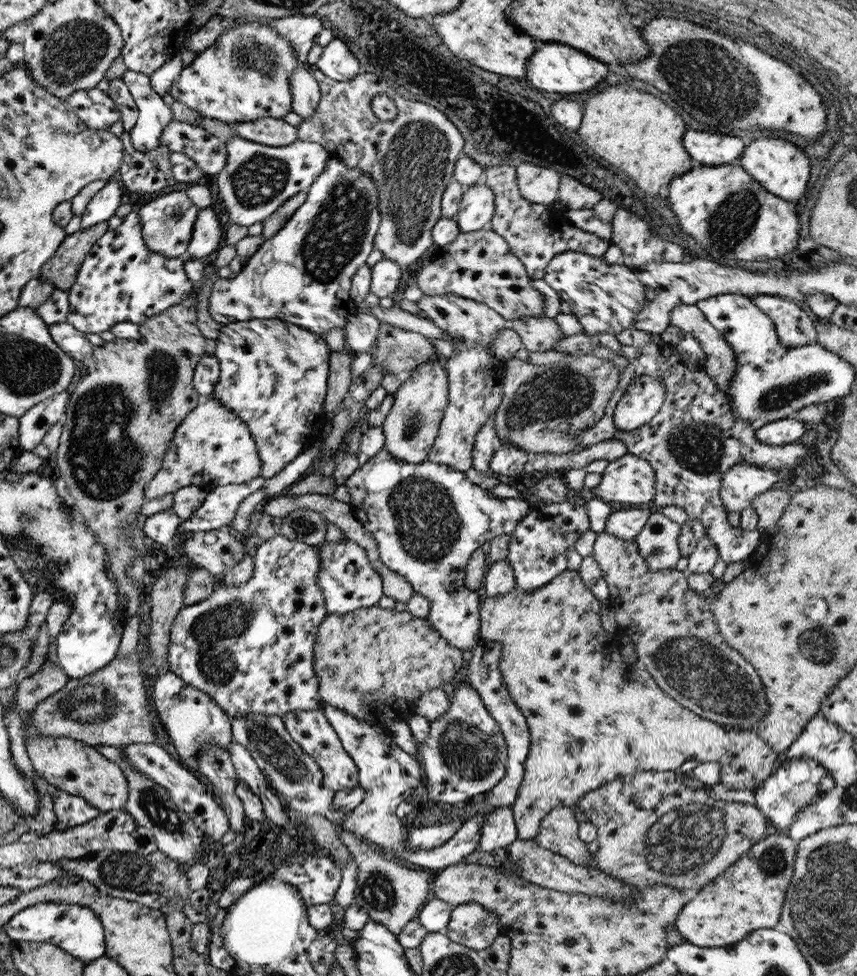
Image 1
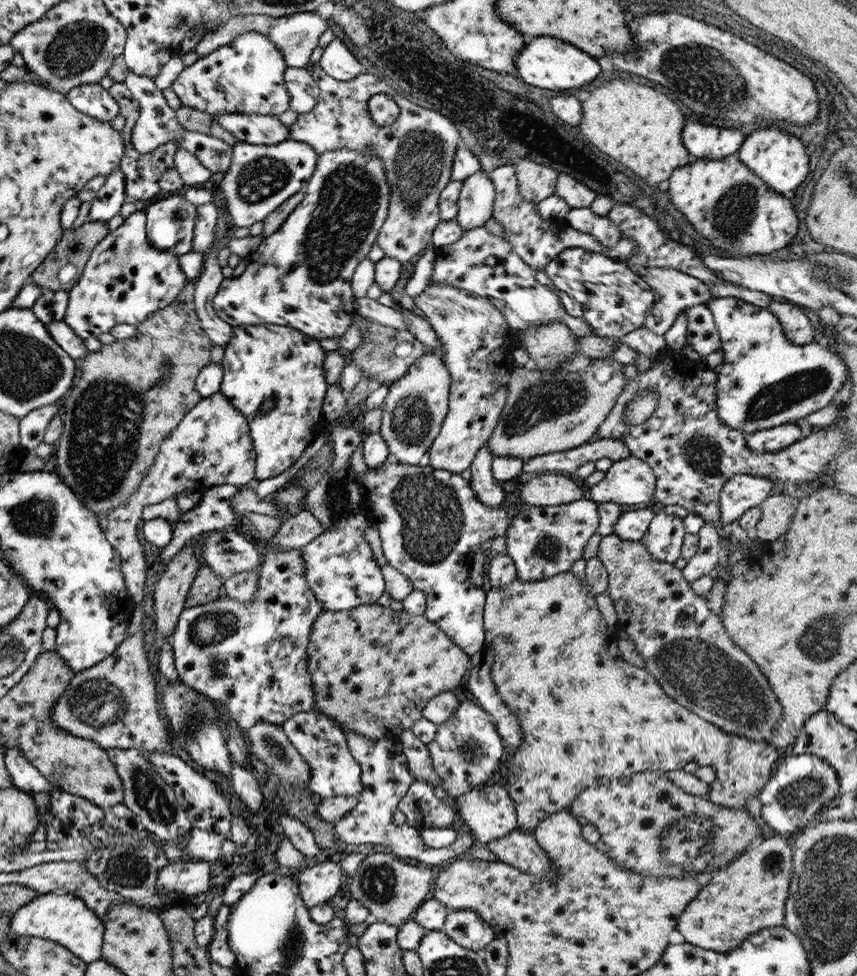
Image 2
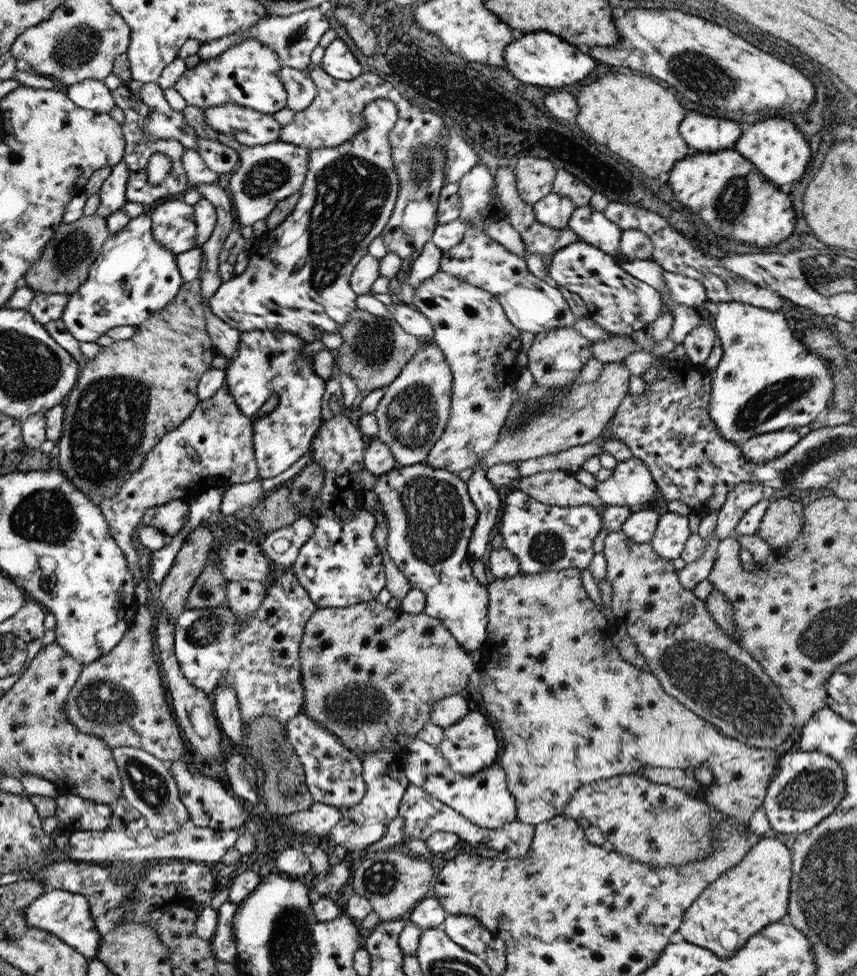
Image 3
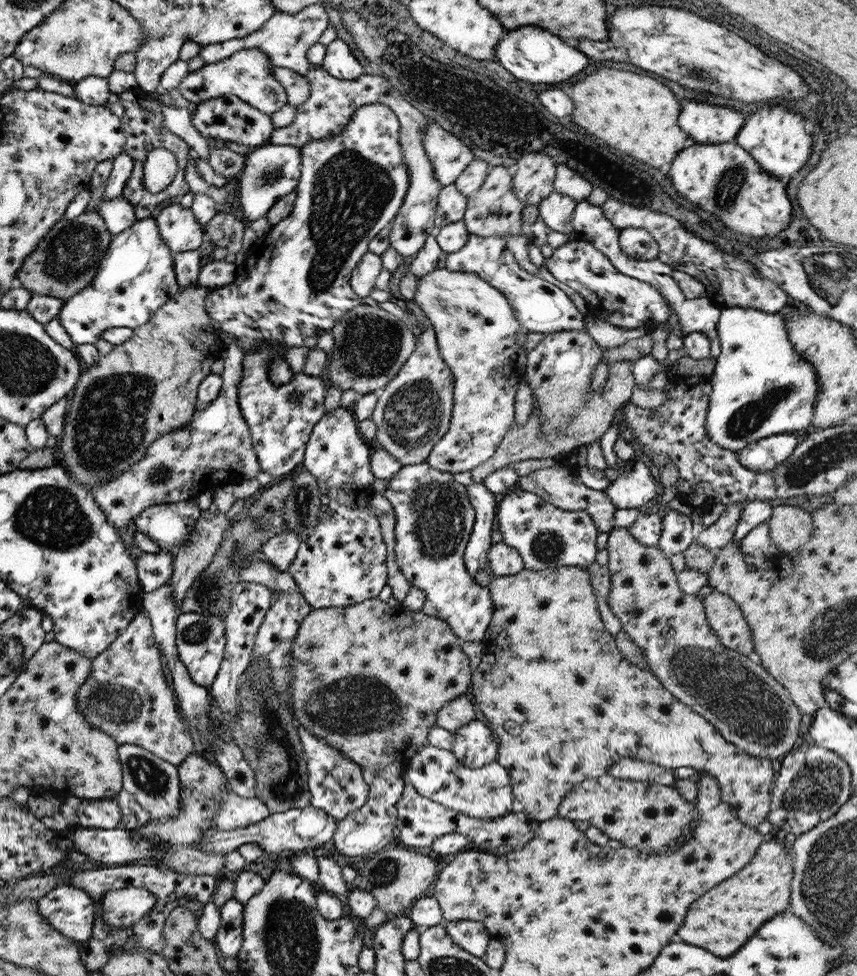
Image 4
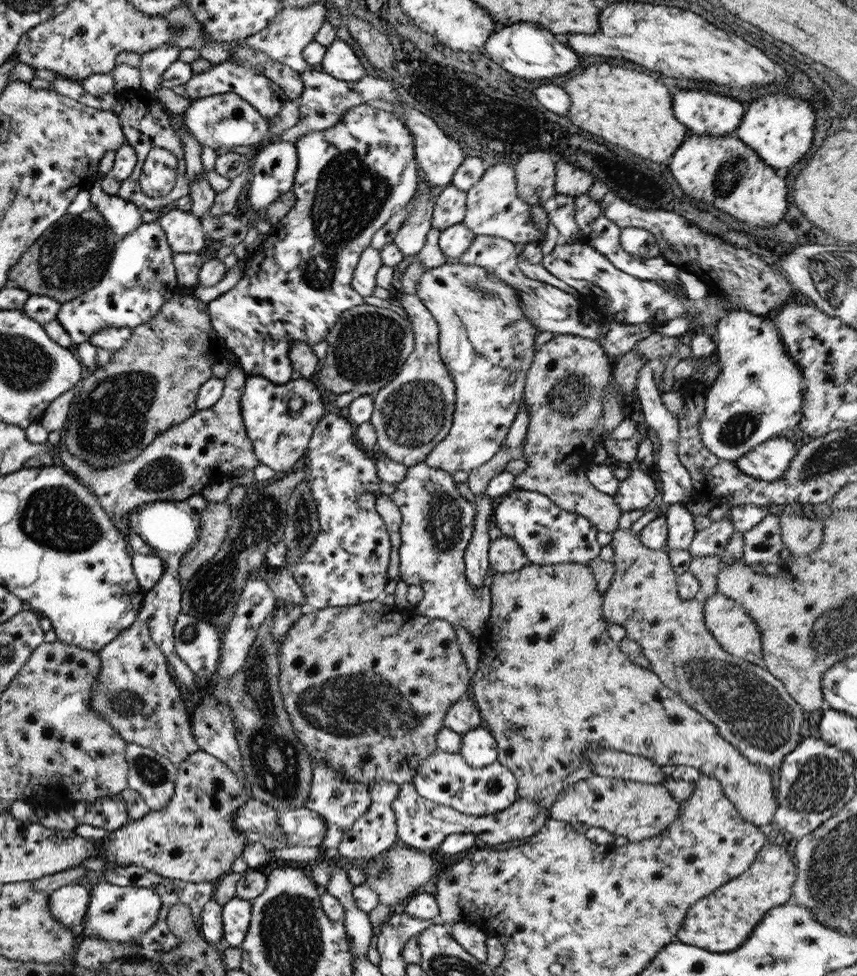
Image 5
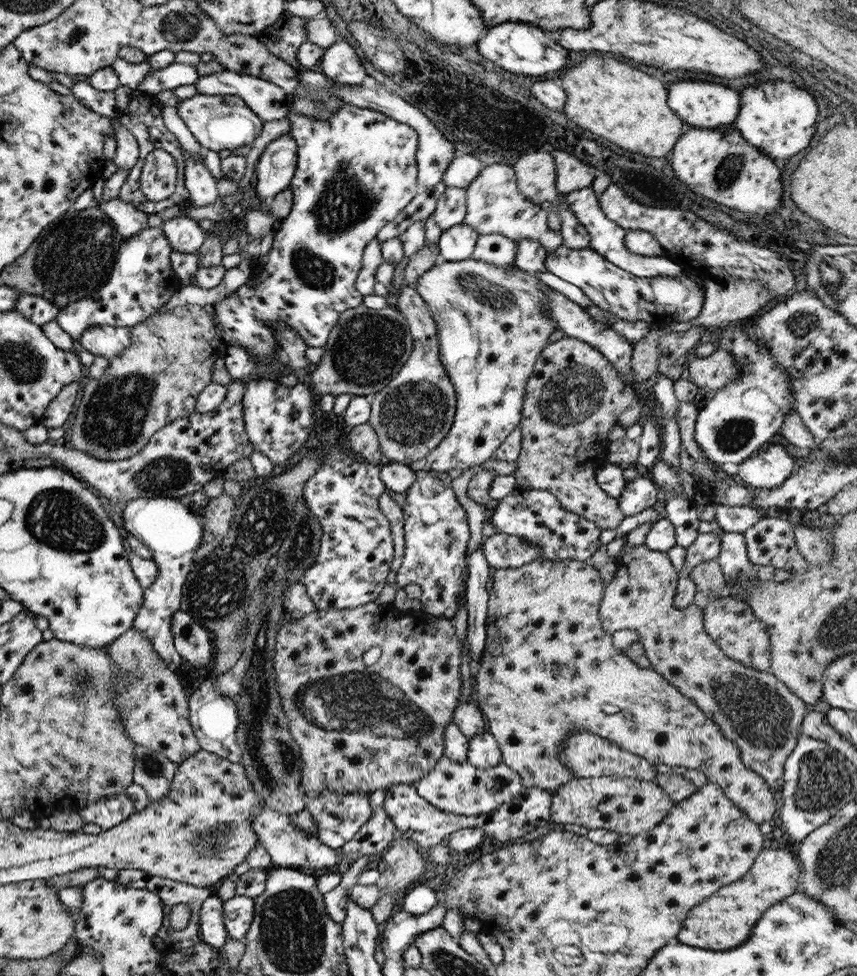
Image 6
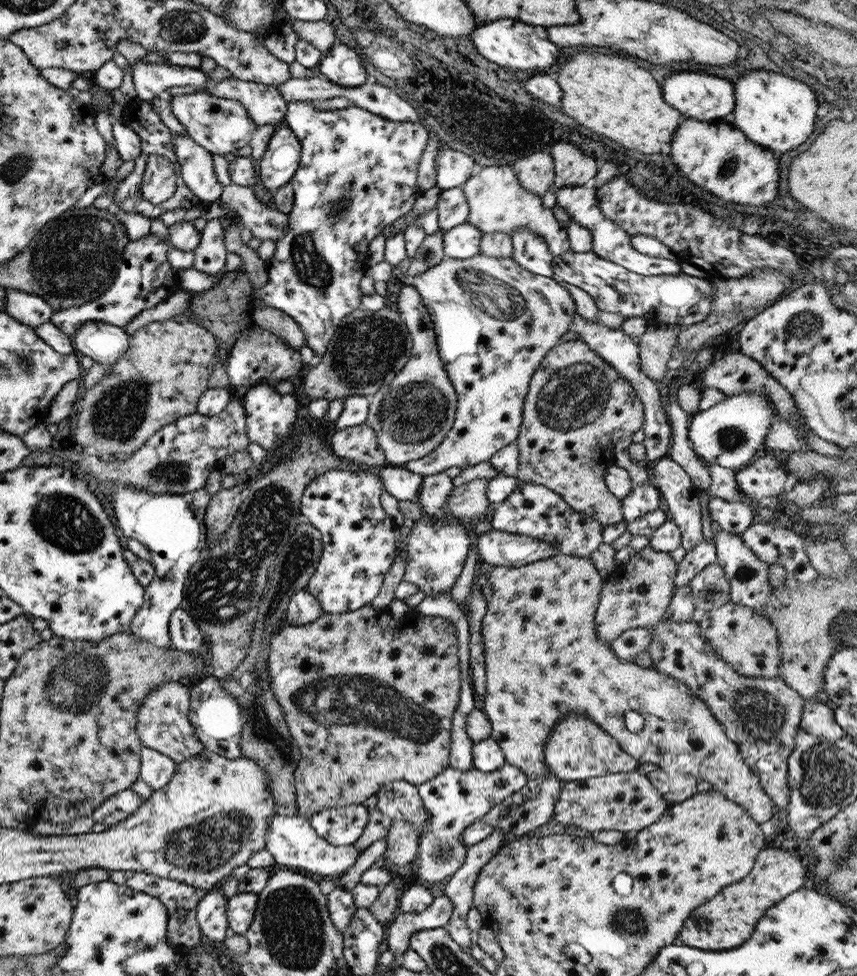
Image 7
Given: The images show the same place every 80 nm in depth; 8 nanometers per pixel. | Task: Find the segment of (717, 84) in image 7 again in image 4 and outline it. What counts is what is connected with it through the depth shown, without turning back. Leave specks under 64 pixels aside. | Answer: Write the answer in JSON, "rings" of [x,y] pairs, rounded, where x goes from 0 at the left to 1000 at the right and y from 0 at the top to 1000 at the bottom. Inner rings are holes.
{"rings":[[[795,102],[790,127],[809,147],[839,148],[856,143],[867,127],[863,115],[841,108]]]}

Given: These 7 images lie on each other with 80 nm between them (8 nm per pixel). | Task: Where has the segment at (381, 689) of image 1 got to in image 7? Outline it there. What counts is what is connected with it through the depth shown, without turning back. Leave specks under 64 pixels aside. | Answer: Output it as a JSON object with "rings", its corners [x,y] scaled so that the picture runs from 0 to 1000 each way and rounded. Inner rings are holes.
{"rings":[[[426,620],[410,627],[398,629],[376,628],[365,637],[328,642],[313,659],[310,670],[310,690],[314,696],[315,708],[327,723],[337,752],[347,763],[350,778],[341,791],[344,810],[344,826],[348,834],[356,834],[362,838],[364,834],[380,828],[396,828],[406,824],[422,824],[422,822],[440,811],[446,803],[473,800],[481,804],[494,803],[510,795],[523,785],[525,769],[525,750],[529,742],[526,734],[536,715],[536,674],[533,673],[534,658],[530,639],[520,633],[505,628],[503,631],[489,630],[481,625],[469,635],[459,634],[448,625],[435,624]],[[441,666],[441,672],[433,676],[433,668]]]}

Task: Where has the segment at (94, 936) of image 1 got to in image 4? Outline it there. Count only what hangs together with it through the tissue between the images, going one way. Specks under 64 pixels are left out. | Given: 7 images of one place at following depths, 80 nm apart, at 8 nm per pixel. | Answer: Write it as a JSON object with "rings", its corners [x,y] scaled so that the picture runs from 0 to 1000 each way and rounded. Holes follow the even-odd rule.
{"rings":[[[74,906],[43,922],[43,936],[88,968],[104,961],[109,944],[109,925],[92,910]]]}

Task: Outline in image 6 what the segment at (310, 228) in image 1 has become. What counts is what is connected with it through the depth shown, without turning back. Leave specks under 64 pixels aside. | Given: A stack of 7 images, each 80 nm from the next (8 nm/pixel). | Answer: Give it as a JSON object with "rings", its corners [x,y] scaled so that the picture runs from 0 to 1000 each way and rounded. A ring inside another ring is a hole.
{"rings":[[[405,106],[398,108],[379,123],[372,123],[366,119],[356,117],[338,117],[336,122],[338,125],[336,136],[344,144],[347,151],[345,171],[337,189],[337,195],[341,197],[338,216],[333,223],[329,223],[327,234],[320,238],[314,258],[299,264],[300,269],[298,269],[293,282],[291,282],[287,289],[277,294],[271,301],[250,310],[250,323],[254,326],[254,332],[251,332],[251,336],[256,344],[270,356],[280,355],[287,357],[291,365],[293,365],[293,369],[295,369],[295,373],[298,373],[295,381],[300,381],[300,383],[305,385],[312,384],[313,387],[321,389],[333,385],[337,379],[334,378],[334,373],[331,373],[329,367],[327,367],[326,361],[328,361],[328,359],[320,341],[315,340],[314,333],[309,332],[319,332],[321,329],[330,331],[342,338],[342,340],[347,341],[349,346],[351,346],[359,356],[378,355],[383,347],[383,342],[389,334],[391,334],[396,323],[406,316],[414,316],[422,311],[424,303],[420,299],[417,299],[413,291],[420,276],[420,268],[426,251],[433,245],[438,245],[438,240],[442,238],[442,235],[449,232],[452,227],[459,225],[459,223],[466,219],[466,216],[470,215],[473,210],[484,201],[485,196],[490,195],[485,184],[488,174],[485,173],[485,166],[483,164],[485,152],[488,151],[488,139],[484,133],[482,133],[482,130],[463,125],[439,113],[424,110],[419,111]]]}

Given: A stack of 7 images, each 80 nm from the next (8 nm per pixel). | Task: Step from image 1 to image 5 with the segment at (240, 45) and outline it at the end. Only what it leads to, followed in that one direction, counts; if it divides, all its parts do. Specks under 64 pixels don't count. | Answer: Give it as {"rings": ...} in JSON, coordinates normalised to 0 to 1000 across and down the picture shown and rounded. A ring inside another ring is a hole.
{"rings":[[[267,59],[256,66],[249,66],[242,72],[224,76],[215,87],[221,100],[231,101],[240,98],[272,95],[289,105],[306,120],[319,121],[327,116],[328,110],[336,103],[333,95],[320,84],[309,80],[301,72],[285,68]]]}

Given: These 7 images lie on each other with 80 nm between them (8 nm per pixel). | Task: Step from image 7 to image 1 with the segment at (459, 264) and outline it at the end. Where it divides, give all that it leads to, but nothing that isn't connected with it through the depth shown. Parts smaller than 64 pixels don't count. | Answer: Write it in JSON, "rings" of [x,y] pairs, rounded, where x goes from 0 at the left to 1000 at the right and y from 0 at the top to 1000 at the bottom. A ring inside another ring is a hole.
{"rings":[[[492,301],[484,310],[491,323],[532,350],[529,364],[516,369],[522,385],[522,415],[497,469],[501,473],[518,475],[541,485],[551,474],[550,462],[557,441],[566,435],[585,413],[592,370],[575,367],[567,355],[592,334],[592,330],[567,311],[532,301]]]}

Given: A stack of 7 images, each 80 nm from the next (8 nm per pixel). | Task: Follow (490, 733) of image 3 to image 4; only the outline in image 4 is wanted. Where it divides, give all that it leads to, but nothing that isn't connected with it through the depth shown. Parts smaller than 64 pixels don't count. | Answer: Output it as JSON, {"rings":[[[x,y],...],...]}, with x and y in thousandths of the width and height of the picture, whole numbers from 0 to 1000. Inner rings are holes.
{"rings":[[[560,735],[539,742],[538,746],[525,749],[525,768],[536,784],[543,787],[561,787],[578,780],[581,759],[575,750]]]}

